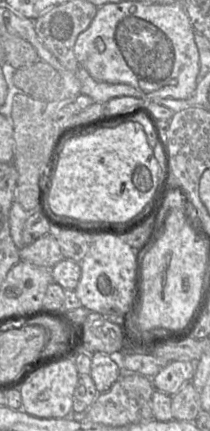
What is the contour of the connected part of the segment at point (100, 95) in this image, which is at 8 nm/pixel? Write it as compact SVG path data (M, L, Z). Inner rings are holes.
M79 65L76 72L78 79L81 82L81 94L88 95L94 102L106 104L111 98L121 96L133 96L151 102L147 100L146 95L128 84L111 84L102 81L96 81L93 77Z

